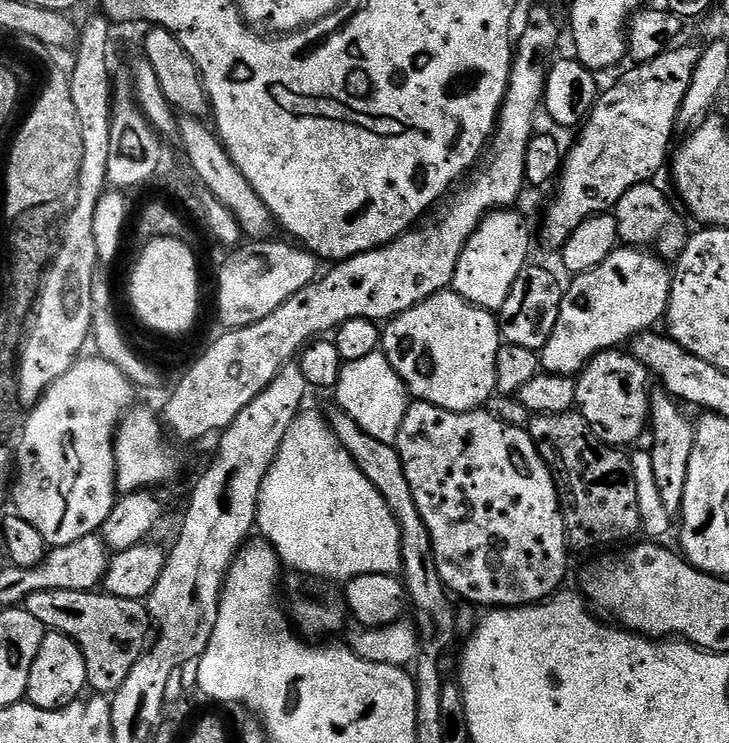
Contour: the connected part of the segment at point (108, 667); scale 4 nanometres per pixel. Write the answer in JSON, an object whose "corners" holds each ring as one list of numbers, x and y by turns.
{"corners":[[42,590,30,594,22,607,34,614,45,629,66,634,79,646,88,663,88,688,96,694,115,694,122,682,130,678,134,662,144,655,150,640,147,607,141,601,114,598,100,590]]}

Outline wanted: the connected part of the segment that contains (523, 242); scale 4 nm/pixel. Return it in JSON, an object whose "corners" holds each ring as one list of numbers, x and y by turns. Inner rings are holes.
{"corners":[[502,208,488,213,466,242,462,258,458,258,451,291,474,306,485,308,487,312,499,313,506,298,510,298,510,286,514,286,514,278,518,278,518,274,529,267,528,251,531,248,532,236,528,233,528,224,516,210]]}

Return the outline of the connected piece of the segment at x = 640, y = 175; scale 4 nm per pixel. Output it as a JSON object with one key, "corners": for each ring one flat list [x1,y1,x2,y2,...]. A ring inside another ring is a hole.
{"corners":[[682,45,668,49,650,62,633,65,612,88,599,93,596,105,579,129,581,132,576,145,567,149,564,167,561,168,558,183,555,185,556,197,549,202,548,213,544,216,544,240,550,247,563,249,570,234,574,234,574,230,578,230,578,226,586,222,586,218,615,209,626,190,655,181,660,167,663,164,665,167,673,147,672,131,678,128,680,103,686,96,701,54,699,47]]}

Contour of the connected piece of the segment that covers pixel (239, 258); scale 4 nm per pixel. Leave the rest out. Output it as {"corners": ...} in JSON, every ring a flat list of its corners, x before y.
{"corners":[[256,238,248,242,248,245,245,243,243,246,237,247,233,251,237,252,221,266,220,277,216,280,216,312,220,315,225,329,245,328,254,322,262,322,262,318,266,318,266,314,274,314,274,310,278,310,278,306,282,306,282,302,286,302,294,294,298,294,298,290,302,290,307,284,317,279,322,264,313,253,295,243,292,243,293,245,283,244,280,240,272,239]]}

